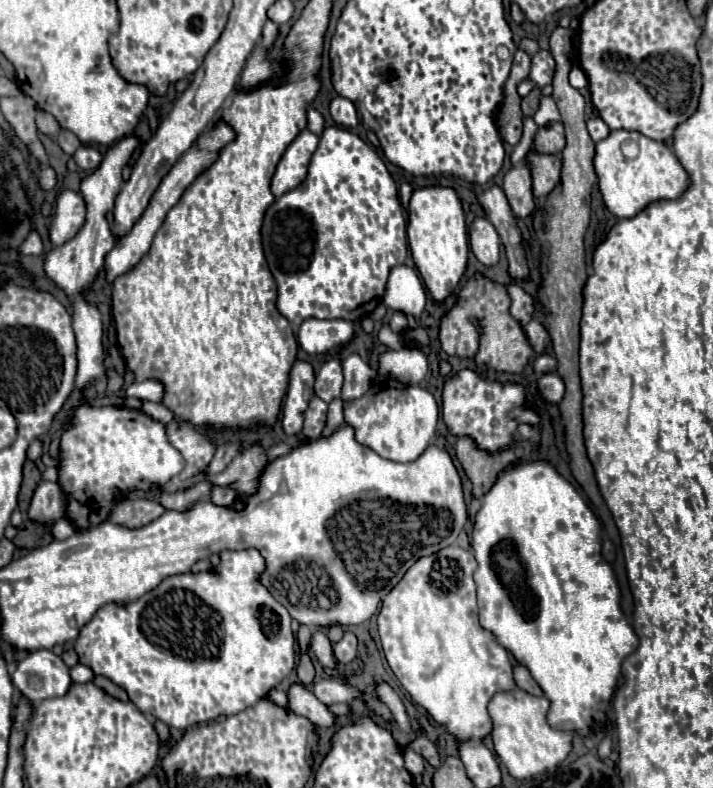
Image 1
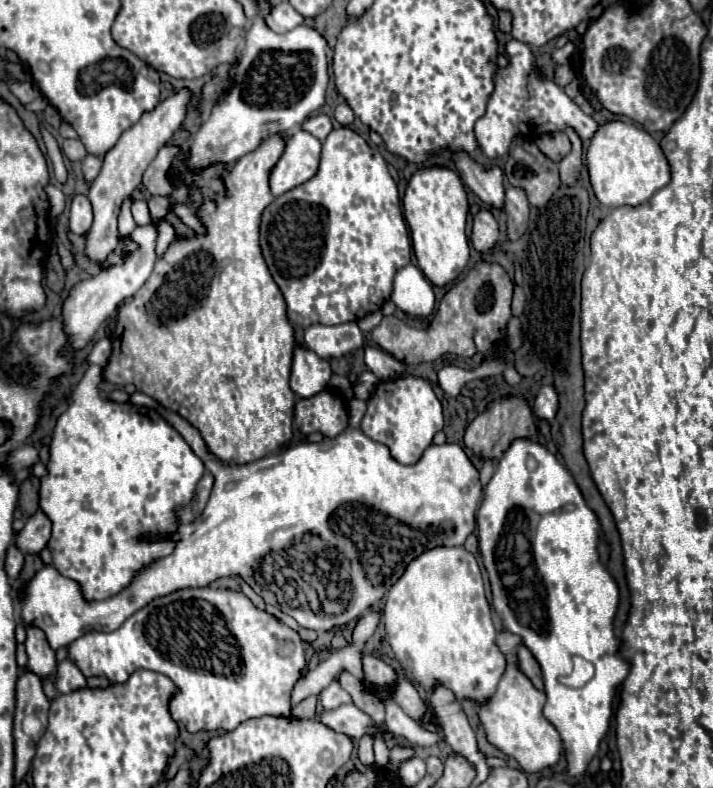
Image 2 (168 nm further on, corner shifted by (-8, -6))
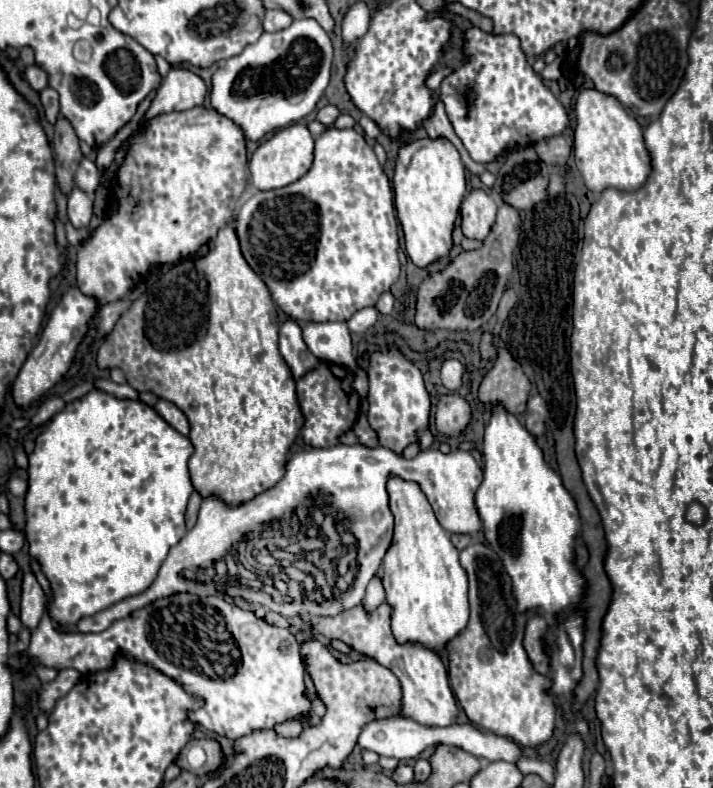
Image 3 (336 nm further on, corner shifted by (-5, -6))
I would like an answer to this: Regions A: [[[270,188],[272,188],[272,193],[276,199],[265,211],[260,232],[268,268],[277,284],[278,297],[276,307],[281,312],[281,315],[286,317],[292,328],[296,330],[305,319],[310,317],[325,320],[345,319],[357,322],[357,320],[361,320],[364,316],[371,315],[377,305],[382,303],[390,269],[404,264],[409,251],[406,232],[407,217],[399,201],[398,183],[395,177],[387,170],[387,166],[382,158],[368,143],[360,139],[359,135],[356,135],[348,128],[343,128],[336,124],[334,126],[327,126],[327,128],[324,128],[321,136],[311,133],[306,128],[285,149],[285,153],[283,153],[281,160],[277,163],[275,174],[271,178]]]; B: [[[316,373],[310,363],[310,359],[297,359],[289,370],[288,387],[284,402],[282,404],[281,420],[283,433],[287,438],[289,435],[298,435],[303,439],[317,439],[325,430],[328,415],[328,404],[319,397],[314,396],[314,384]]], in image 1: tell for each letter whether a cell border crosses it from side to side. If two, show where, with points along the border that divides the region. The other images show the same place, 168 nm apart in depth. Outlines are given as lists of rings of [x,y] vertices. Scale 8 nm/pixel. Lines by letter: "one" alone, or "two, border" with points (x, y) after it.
A: two, border (320, 136), (316, 149), (310, 157), (304, 178), (297, 186), (283, 192), (276, 198)
B: two, border (313, 395), (308, 400), (302, 415), (301, 436)

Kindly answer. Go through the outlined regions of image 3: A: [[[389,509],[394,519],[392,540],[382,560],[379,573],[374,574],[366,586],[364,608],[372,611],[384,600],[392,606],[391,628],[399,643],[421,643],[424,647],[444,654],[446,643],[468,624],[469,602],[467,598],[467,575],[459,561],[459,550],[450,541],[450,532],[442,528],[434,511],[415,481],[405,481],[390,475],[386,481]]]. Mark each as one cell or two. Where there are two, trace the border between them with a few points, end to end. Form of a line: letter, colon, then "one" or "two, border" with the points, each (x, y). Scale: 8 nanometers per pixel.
A: two, border (379, 572), (383, 586), (385, 599)

